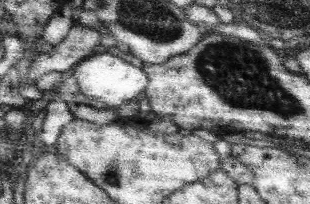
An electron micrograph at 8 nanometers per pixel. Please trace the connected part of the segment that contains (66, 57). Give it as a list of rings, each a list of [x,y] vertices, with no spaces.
[[[75,23],[70,34],[62,43],[55,45],[46,53],[37,55],[27,72],[28,82],[22,83],[36,85],[36,82],[45,74],[55,71],[71,74],[75,67],[96,49],[100,49],[99,43],[102,36],[98,31],[93,31]]]

